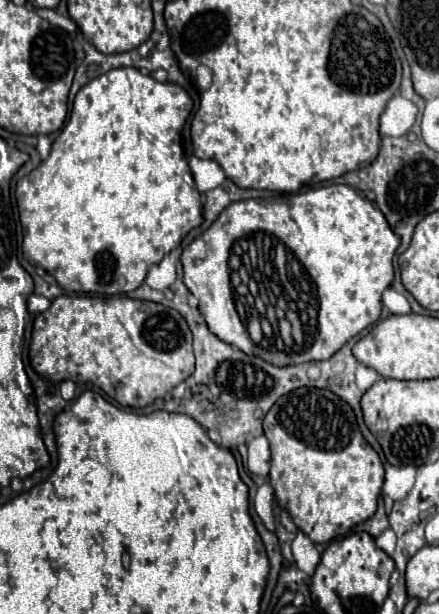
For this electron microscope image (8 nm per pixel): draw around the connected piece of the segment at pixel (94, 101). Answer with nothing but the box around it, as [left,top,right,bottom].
[16,68,204,294]

